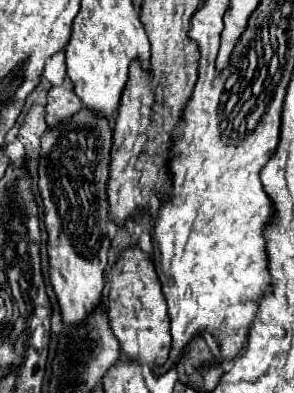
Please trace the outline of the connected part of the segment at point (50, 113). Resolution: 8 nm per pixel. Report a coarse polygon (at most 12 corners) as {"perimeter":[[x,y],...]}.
{"perimeter":[[72,81],[48,91],[46,123],[58,125],[78,113],[80,99],[72,91]]}

